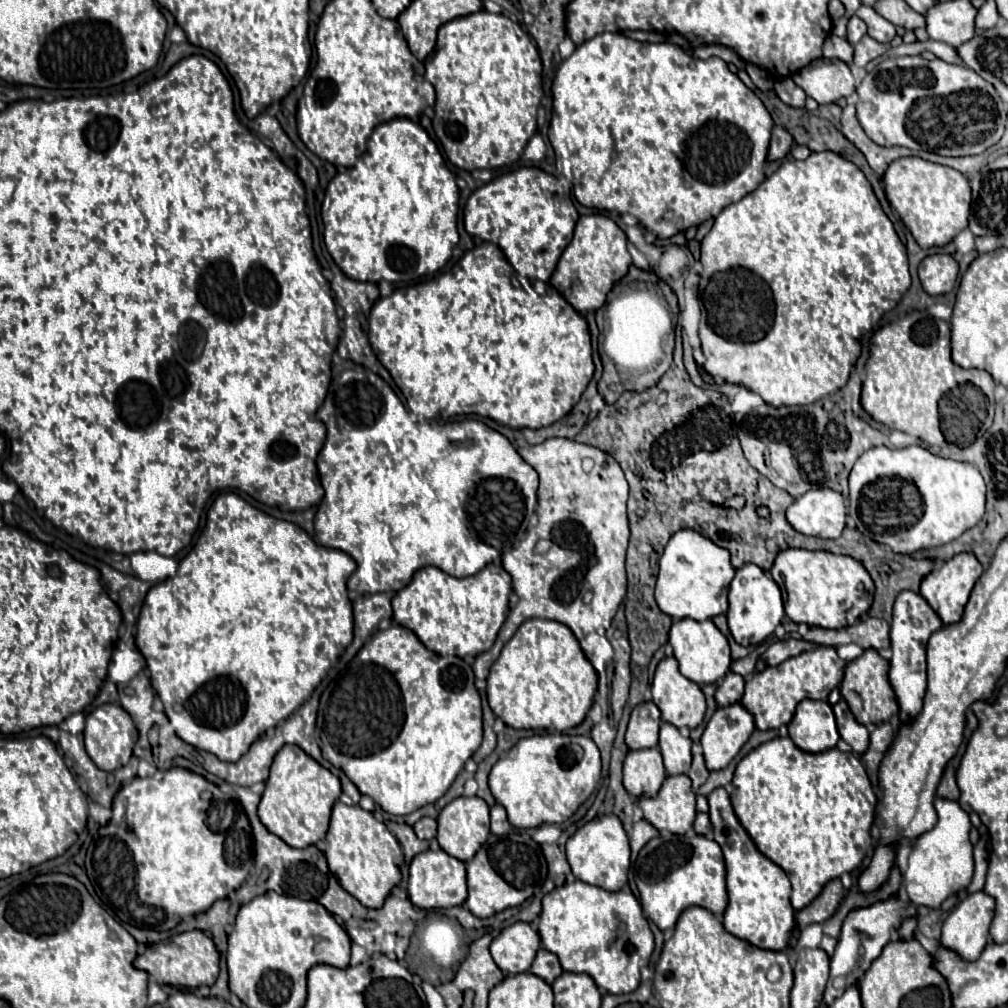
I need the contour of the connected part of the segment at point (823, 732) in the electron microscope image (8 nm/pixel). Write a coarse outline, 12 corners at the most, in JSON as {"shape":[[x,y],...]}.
{"shape":[[803,700],[789,738],[805,752],[825,752],[841,738],[825,700]]}

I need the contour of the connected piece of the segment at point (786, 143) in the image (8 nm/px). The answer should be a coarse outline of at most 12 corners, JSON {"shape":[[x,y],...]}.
{"shape":[[775,126],[767,160],[783,160],[793,148],[793,136]]}

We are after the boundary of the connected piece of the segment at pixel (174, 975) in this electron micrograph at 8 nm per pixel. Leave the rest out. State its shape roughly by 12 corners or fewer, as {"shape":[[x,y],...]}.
{"shape":[[191,930],[147,946],[133,966],[163,984],[211,986],[219,952]]}

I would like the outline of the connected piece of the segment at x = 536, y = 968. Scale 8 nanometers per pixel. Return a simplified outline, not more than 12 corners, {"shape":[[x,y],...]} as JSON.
{"shape":[[539,948],[529,968],[535,976],[551,984],[561,976],[559,958]]}

